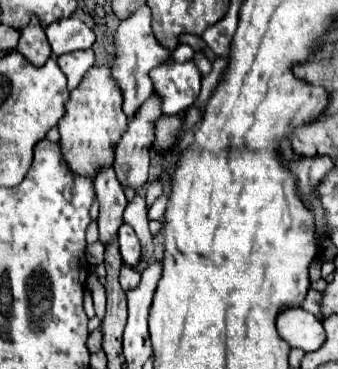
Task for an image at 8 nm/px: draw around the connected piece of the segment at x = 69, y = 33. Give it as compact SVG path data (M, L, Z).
M68 17L68 19L60 19L52 23L46 29L46 35L52 45L52 53L56 57L62 53L88 49L94 45L94 31L76 17Z

